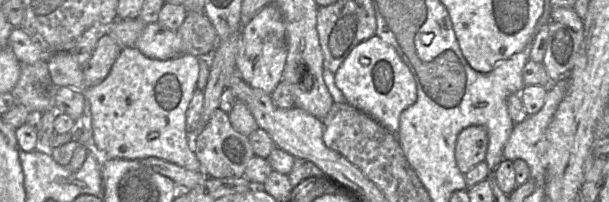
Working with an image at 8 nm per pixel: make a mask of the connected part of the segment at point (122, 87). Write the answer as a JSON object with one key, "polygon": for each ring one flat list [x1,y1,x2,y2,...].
{"polygon":[[122,47,119,56,113,63,106,78,99,84,91,87,85,85,82,66,76,61,71,51,61,51,61,52,56,52,52,55,48,55,47,65,48,65,48,70,51,79,54,84,56,84,59,87,66,86,66,87,74,88,76,90,81,91,84,94,84,97,88,103,88,107,91,111,91,115,89,113,89,127,92,130,93,148,102,156,103,159,142,160,148,157,156,157,171,162,173,164,176,164,178,166,181,166,187,170,203,171,201,164,193,150,192,136,188,134,186,129,186,110,188,109,194,91,197,88,197,80,200,70,200,59,202,58,198,58,189,53,183,53,171,59,158,60,158,59,152,59,146,57,136,47]]}

